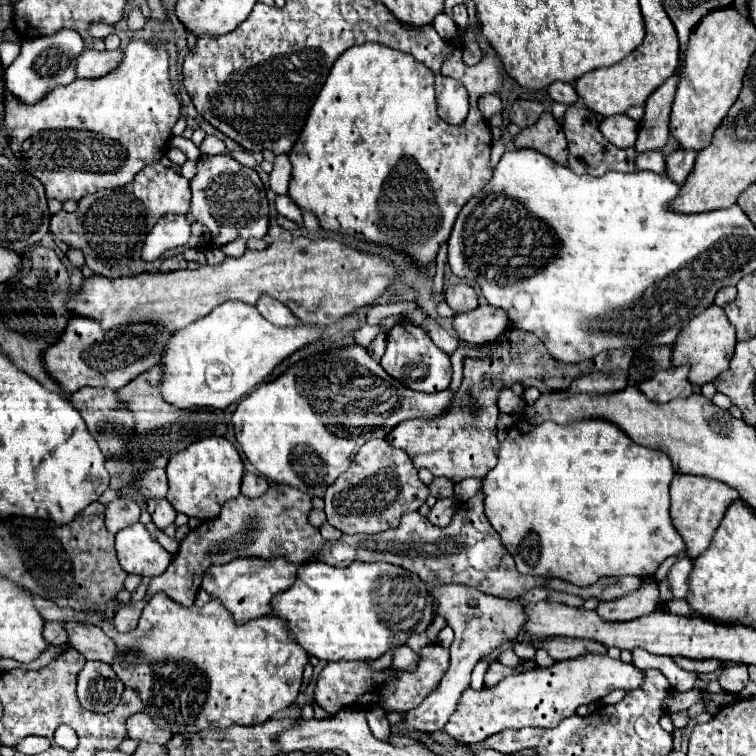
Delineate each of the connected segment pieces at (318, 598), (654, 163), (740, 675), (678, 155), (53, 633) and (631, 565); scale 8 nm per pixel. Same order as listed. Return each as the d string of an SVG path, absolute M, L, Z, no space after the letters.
M320 560L304 562L298 568L296 582L282 594L272 598L274 616L288 624L294 640L310 654L326 662L336 660L376 660L384 656L388 650L406 644L406 640L416 632L424 632L432 622L432 598L430 594L422 594L414 590L414 586L426 586L418 574L404 570L386 562L352 562L346 568L336 568Z
M652 150L652 152L640 152L640 154L636 156L636 168L638 168L638 170L656 172L656 174L664 174L664 170L666 170L664 154L662 154L660 150Z
M732 664L732 666L726 666L718 678L718 684L724 692L732 692L732 694L738 694L746 688L748 684L748 670L744 664Z
M684 148L672 150L668 154L668 158L666 158L666 162L668 162L668 178L672 178L672 182L682 186L684 180L688 178L688 174L694 168L694 160L696 160L696 152L692 152L692 150L684 150Z
M46 622L44 624L44 640L50 646L66 644L66 630L64 630L62 622Z
M518 420L510 430L506 440L500 444L500 452L498 452L498 464L486 474L486 478L482 480L482 490L484 490L484 506L486 506L486 516L490 520L490 524L496 528L496 532L500 534L502 544L506 546L506 550L512 554L512 558L516 560L516 568L520 570L520 574L530 574L530 576L544 576L544 578L560 578L578 586L590 586L596 580L604 578L604 576L640 576L640 578L652 578L654 572L658 570L658 566L668 558L668 556L676 556L684 552L684 540L680 538L680 534L676 532L668 506L670 506L670 496L668 496L668 486L672 482L674 470L672 470L672 462L666 454L644 448L640 444L634 444L620 428L616 428L610 422L604 420L584 420L584 422L574 422L572 426L560 426L554 422L544 422L538 426L528 424L526 420Z

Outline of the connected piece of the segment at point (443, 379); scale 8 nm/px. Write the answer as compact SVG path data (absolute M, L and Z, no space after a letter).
M400 320L390 332L388 332L388 346L380 360L380 366L398 382L404 386L418 390L418 392L440 392L450 386L452 378L452 366L450 356L444 354L436 344L430 340L430 336L420 328L414 326L408 320Z

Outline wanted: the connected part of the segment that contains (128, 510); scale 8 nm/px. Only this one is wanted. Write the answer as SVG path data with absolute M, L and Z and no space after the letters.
M118 496L114 502L106 506L106 528L116 534L132 524L136 524L140 518L140 506L126 496Z

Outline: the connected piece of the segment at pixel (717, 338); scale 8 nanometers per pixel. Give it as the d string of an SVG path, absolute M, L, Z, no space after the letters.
M712 304L680 330L674 344L676 346L672 346L672 368L690 364L688 380L692 384L704 386L704 384L712 382L720 372L728 370L732 354L734 354L734 346L736 346L736 332L734 332L732 324L728 322L724 310L720 306Z

